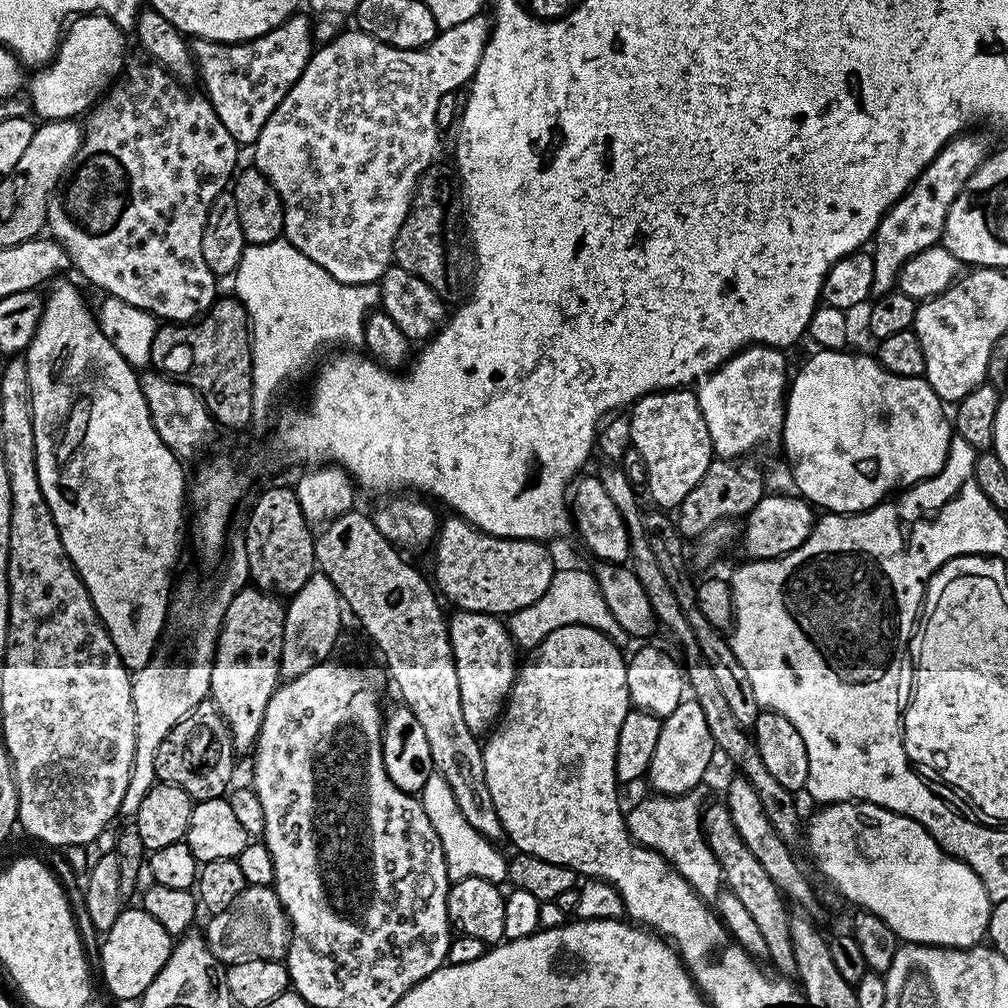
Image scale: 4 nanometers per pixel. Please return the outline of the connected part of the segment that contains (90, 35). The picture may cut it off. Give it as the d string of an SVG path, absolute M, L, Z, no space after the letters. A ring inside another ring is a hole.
M77 15L65 27L55 56L39 70L33 71L36 73L28 84L27 96L31 111L33 108L44 122L83 117L124 71L124 36L125 29L119 28L108 16Z

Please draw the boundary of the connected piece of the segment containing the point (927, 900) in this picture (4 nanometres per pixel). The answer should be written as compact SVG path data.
M838 800L834 804L825 804L812 816L812 821L806 824L806 844L812 847L812 854L816 858L820 868L834 882L833 887L843 896L843 894L854 904L857 909L878 914L894 930L894 934L899 936L901 941L910 944L938 944L948 948L975 948L988 935L988 923L992 913L994 901L989 898L986 886L978 874L969 864L963 864L949 852L941 848L940 843L932 837L929 832L916 820L909 816L903 816L897 812L891 812L888 808L883 808L877 804L871 804L865 800Z

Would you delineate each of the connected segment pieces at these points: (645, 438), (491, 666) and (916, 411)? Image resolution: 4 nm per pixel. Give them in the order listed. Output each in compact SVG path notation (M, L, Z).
M661 390L652 392L649 396L642 397L631 405L630 434L632 435L632 447L642 454L642 459L646 461L646 474L648 483L646 491L652 495L652 500L657 509L676 510L680 503L698 486L702 474L712 465L714 453L712 451L712 439L710 430L706 430L706 418L702 418L702 410L698 406L698 398L692 390Z
M456 610L451 613L447 623L453 661L457 668L458 686L461 688L462 715L470 731L475 734L484 731L487 733L497 717L503 713L506 697L516 680L517 645L513 641L507 623L499 616Z
M814 351L816 353L805 362L804 369L797 376L795 373L791 377L784 405L782 441L784 440L784 452L788 455L788 464L792 467L792 480L796 483L795 491L817 509L827 510L832 514L867 512L868 509L881 503L885 498L891 497L897 490L907 490L914 484L920 484L922 481L930 479L931 476L936 476L938 470L942 470L942 466L946 462L948 447L954 435L949 413L948 416L944 413L945 405L938 398L938 394L934 394L934 390L927 380L918 376L899 376L893 372L888 372L875 355L859 356L856 352L848 351Z

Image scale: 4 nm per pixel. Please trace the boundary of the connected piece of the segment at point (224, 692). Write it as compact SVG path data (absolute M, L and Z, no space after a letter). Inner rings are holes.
M255 586L244 587L230 602L215 634L208 695L224 723L228 725L228 733L232 736L232 747L237 753L244 752L247 748L249 751L255 745L266 706L281 679L280 647L284 629L284 610L285 605L272 593L262 592Z

